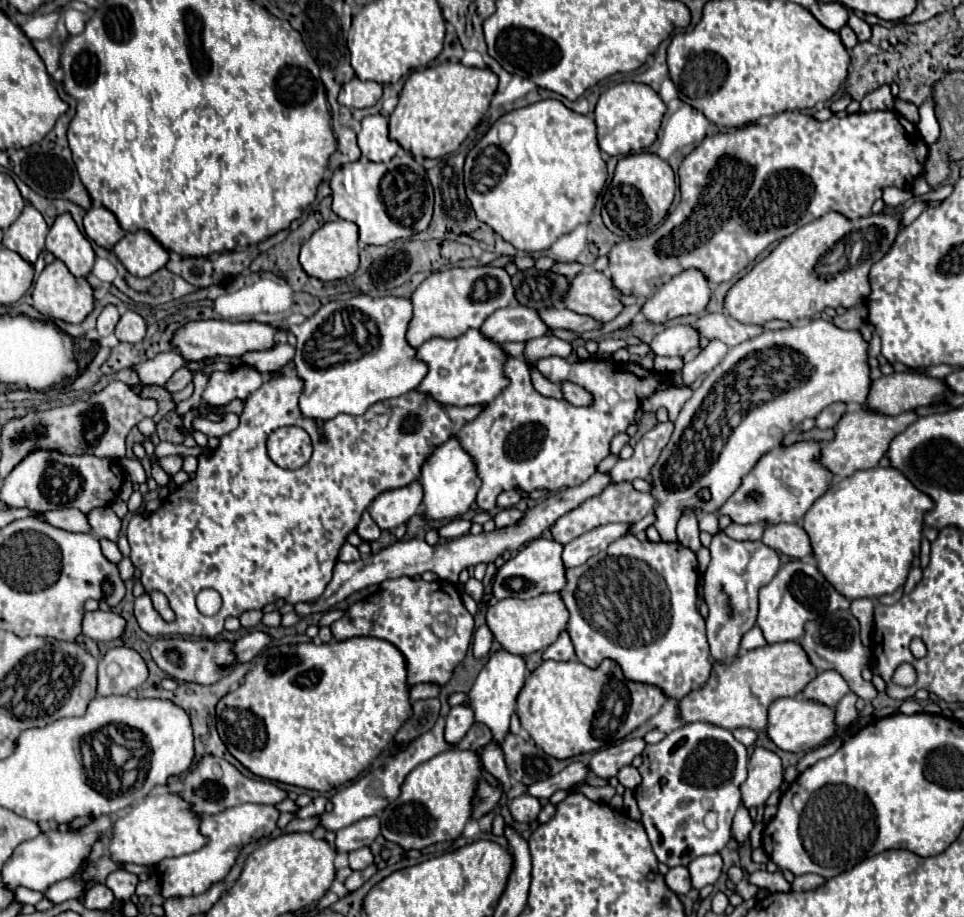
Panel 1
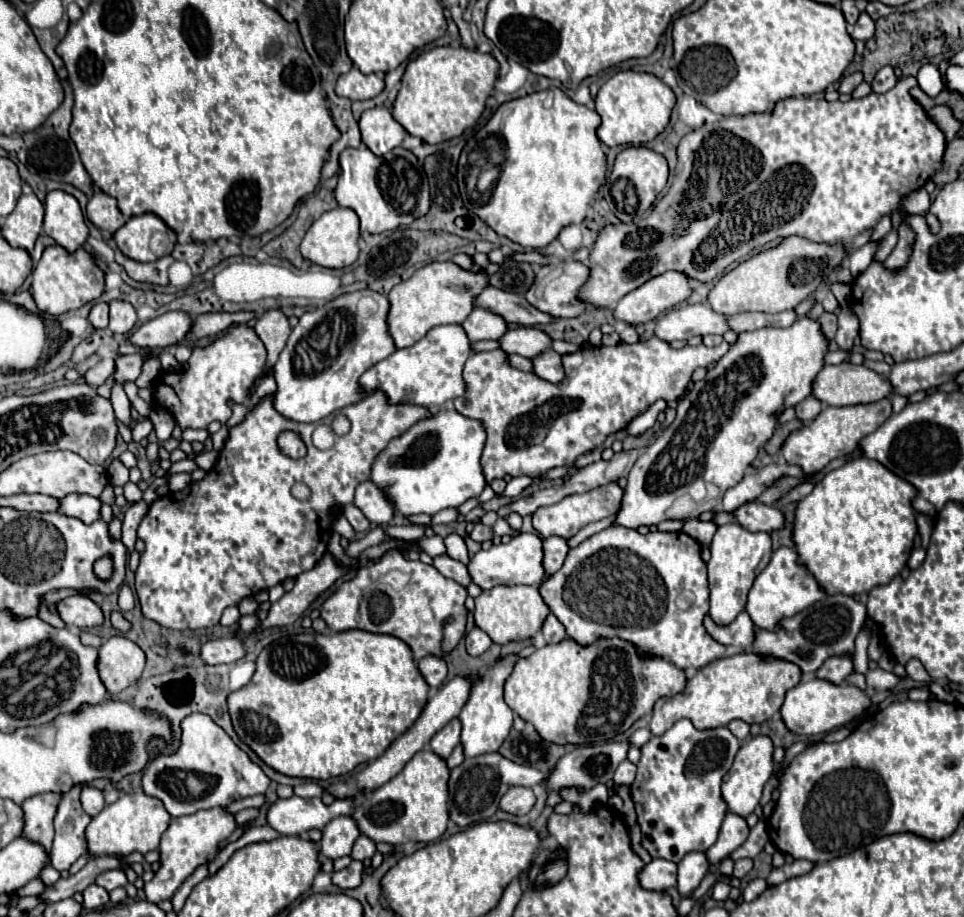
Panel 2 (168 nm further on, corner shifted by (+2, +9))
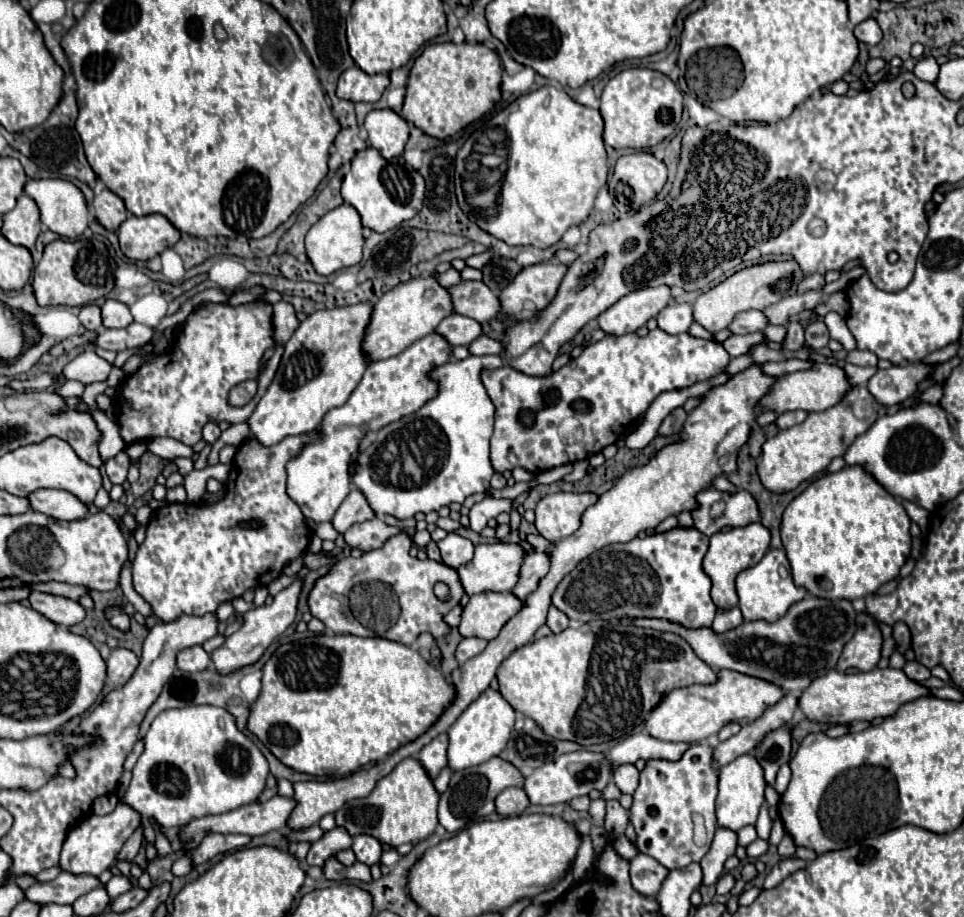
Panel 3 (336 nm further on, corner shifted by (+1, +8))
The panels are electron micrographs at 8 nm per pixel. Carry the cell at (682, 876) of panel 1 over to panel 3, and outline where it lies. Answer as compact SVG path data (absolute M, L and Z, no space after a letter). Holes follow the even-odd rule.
M637 854L631 862L629 862L629 876L631 876L631 886L647 896L647 898L655 898L665 876L667 876L667 868L663 868L655 858L647 856L647 854Z

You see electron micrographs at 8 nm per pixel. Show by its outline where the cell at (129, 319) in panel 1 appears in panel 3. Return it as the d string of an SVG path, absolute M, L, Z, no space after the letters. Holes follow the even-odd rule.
M105 300L101 306L101 316L105 328L127 328L133 322L129 308L117 300Z

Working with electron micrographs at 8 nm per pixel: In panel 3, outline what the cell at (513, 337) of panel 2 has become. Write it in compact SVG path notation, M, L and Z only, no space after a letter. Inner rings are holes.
M479 336L479 338L475 338L467 348L469 348L469 352L471 352L473 356L499 354L499 352L503 352L503 344L497 342L497 340L491 340L491 338L487 338L487 336Z

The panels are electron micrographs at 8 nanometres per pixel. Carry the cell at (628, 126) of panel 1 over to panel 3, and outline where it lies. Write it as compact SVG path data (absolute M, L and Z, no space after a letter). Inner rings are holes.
M629 68L607 82L601 94L601 116L605 120L603 140L611 148L645 150L671 136L681 120L683 96L671 78L647 68Z

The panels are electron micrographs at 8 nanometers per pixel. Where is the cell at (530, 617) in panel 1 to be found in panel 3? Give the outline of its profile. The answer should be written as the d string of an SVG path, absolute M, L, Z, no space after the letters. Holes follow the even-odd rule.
M483 592L469 598L467 606L463 606L459 634L463 638L477 636L483 640L493 640L503 624L517 614L523 606L519 598L511 592Z

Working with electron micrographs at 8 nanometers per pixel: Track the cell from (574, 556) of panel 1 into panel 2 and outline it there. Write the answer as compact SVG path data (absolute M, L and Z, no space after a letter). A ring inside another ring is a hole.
M564 537L544 539L544 569L546 569L546 575L552 575L562 567L568 551L570 551L568 539L564 539Z

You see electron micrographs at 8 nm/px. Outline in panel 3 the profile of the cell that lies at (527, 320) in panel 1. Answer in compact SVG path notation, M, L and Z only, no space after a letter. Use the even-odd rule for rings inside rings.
M451 314L441 320L441 324L435 328L439 336L449 340L451 346L467 346L477 336L481 336L481 324L459 314Z

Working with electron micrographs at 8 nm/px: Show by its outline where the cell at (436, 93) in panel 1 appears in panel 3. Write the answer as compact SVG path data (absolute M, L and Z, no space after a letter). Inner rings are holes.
M431 44L415 60L407 96L403 104L403 118L411 120L419 130L433 138L447 138L481 118L501 98L501 60L485 44Z

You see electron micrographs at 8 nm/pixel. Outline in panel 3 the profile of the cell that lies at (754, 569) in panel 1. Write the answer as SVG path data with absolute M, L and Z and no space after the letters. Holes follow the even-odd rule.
M751 522L747 526L731 528L725 532L717 532L709 540L709 550L703 558L703 572L711 578L711 598L717 608L733 608L739 598L735 592L735 576L749 566L755 566L769 548L769 530L761 522Z

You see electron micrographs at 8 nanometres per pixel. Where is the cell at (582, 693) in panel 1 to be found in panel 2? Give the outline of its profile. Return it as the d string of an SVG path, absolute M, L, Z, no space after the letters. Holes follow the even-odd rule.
M564 639L558 645L544 645L530 657L518 659L512 675L504 685L504 699L508 707L518 713L524 721L532 723L542 739L558 745L590 745L610 741L616 735L630 729L630 725L652 711L660 697L672 697L686 685L682 669L674 667L666 659L640 659L632 643L614 639L598 639L588 647L580 647L572 639Z

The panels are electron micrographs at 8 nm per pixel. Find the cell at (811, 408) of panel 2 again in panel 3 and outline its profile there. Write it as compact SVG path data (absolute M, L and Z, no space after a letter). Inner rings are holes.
M799 410L799 412L783 412L783 414L777 416L775 426L781 428L781 430L783 428L791 428L795 424L801 424L805 420L805 416L807 416L807 412L803 412L803 410Z

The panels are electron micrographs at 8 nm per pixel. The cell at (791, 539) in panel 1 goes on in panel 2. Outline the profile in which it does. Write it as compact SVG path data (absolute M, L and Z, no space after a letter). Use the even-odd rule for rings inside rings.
M746 503L738 507L734 513L738 517L738 523L754 533L778 531L784 527L784 521L786 521L780 509L770 507L770 505L758 505L758 503Z

